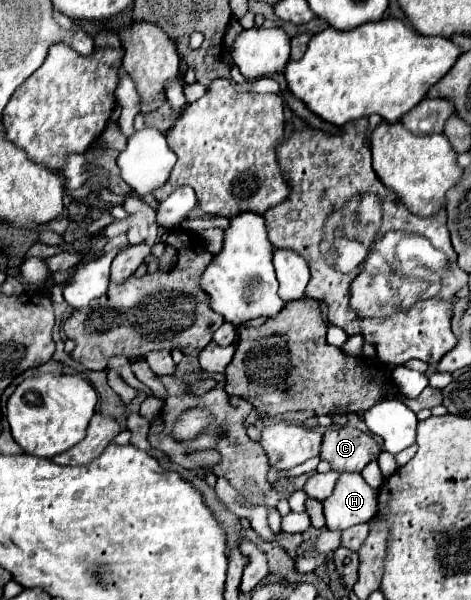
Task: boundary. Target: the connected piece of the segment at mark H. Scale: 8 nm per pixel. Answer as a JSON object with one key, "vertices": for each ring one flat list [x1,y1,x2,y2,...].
{"vertices":[[343,472,333,494,323,502,329,530,345,530,369,522,377,514,379,488,371,488,361,472]]}

